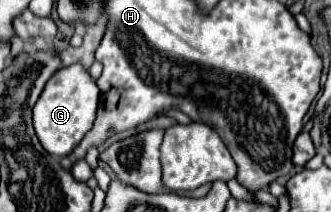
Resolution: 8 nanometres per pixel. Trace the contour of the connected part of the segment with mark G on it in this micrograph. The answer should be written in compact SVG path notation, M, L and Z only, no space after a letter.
M70 65L56 71L44 87L38 103L34 105L34 129L42 147L56 157L72 153L82 137L92 129L98 111L100 89L82 65Z

